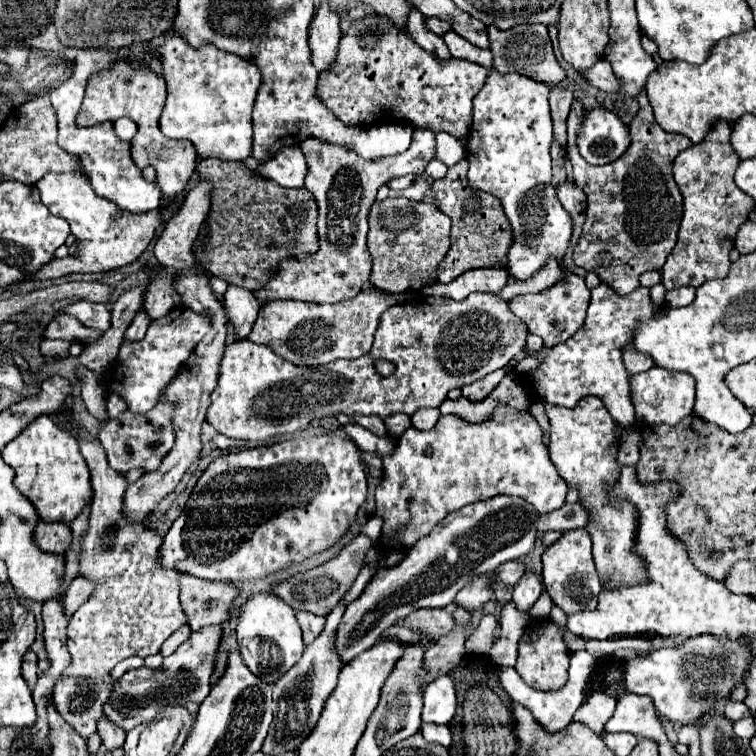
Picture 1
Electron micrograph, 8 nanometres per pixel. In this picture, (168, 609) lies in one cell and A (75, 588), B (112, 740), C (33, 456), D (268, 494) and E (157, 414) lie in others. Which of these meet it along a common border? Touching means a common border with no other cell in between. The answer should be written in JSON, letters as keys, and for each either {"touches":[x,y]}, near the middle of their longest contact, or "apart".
{"A":{"touches":[86,597]},"B":{"touches":[97,723]},"C":{"touches":[86,466]},"D":{"touches":[160,560]},"E":{"touches":[107,458]}}

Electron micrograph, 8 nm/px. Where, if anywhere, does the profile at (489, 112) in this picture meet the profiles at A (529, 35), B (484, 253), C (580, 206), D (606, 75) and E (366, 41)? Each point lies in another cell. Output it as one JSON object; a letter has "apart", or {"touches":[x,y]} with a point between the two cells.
{"A":{"touches":[522,75]},"B":{"touches":[498,202]},"C":{"touches":[564,207]},"D":"apart","E":{"touches":[472,103]}}

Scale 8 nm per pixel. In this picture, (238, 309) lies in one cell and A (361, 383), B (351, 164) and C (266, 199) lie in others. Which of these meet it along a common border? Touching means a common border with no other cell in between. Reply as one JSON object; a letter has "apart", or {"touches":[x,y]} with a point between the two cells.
{"A":{"touches":[240,339]},"B":{"touches":[255,299]},"C":{"touches":[241,287]}}

